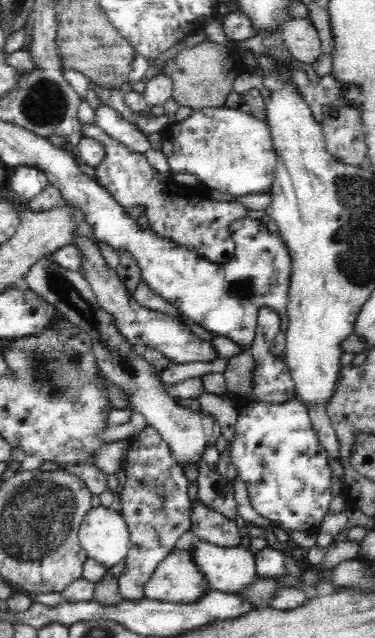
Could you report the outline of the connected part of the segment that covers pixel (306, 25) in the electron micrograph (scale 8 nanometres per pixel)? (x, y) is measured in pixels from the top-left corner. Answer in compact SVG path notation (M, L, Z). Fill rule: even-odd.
M292 18L284 23L283 44L292 57L302 63L312 63L323 51L316 26L308 19Z

